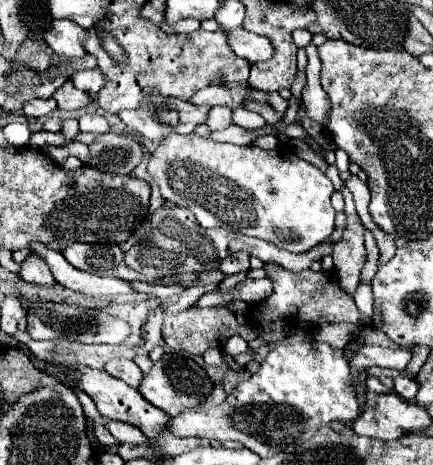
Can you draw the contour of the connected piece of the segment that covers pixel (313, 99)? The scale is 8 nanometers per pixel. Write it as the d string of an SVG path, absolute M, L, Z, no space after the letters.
M311 43L309 47L305 47L305 53L309 57L309 65L305 69L307 75L307 83L303 87L303 103L307 107L307 115L315 121L319 121L321 125L325 125L327 119L327 111L329 111L329 97L327 93L321 89L319 85L319 69L321 69L321 61L317 55L317 47Z

